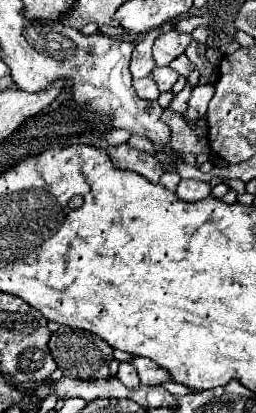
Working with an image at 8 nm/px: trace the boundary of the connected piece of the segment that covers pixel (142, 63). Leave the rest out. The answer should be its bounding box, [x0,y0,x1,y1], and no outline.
[131,22,175,78]

